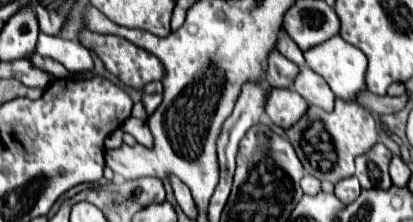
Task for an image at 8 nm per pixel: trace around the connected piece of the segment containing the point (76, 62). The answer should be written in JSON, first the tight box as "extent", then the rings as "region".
{"extent":[39,33,93,73],"region":[[[39,33],[39,43],[41,49],[39,55],[49,55],[55,61],[59,61],[69,73],[83,73],[83,71],[93,71],[93,59],[91,53],[79,43],[79,41],[69,41],[61,37],[49,37],[45,33]]]}

